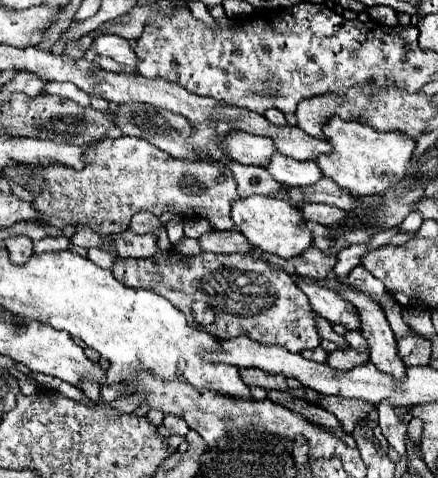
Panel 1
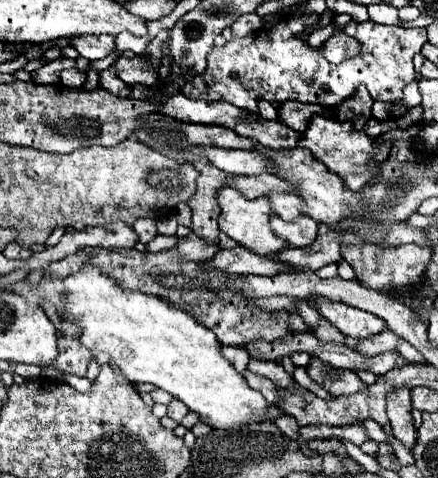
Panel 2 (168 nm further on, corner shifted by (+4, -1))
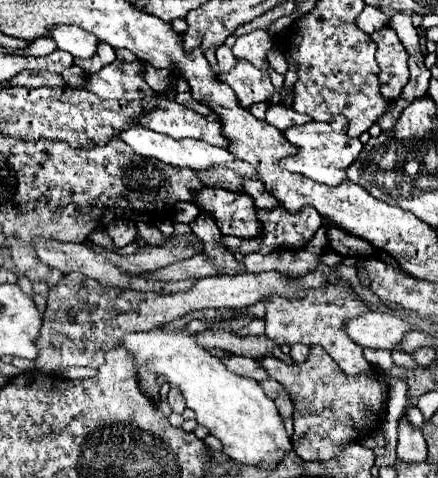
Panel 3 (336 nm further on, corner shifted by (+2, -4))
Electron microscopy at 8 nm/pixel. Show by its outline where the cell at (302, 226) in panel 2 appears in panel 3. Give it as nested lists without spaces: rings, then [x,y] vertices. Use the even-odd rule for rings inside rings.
[[[276,206],[272,210],[258,208],[256,216],[262,224],[262,234],[252,238],[252,240],[240,240],[240,238],[234,238],[234,236],[224,236],[222,242],[226,244],[228,250],[232,250],[232,252],[238,250],[242,254],[250,254],[250,252],[256,252],[256,250],[262,252],[262,254],[268,254],[268,252],[274,252],[274,250],[300,250],[300,248],[304,248],[304,244],[308,244],[308,240],[322,226],[322,216],[312,206],[304,206],[296,214],[290,214],[284,206]]]

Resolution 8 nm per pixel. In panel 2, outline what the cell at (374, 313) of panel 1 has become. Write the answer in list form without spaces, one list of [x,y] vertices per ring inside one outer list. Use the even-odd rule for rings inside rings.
[[[392,389],[386,395],[386,411],[394,431],[394,437],[402,441],[406,447],[414,447],[416,429],[412,421],[412,405],[410,405],[410,389]]]

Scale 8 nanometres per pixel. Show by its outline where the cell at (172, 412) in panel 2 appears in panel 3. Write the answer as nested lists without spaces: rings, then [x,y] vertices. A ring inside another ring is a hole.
[[[172,386],[170,392],[168,392],[168,404],[172,406],[172,412],[178,412],[178,414],[182,414],[184,408],[186,408],[184,396],[182,396],[182,392],[176,386]]]

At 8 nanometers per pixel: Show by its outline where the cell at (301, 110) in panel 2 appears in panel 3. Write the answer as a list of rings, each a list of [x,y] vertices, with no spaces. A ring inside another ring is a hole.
[[[270,104],[268,112],[266,112],[266,122],[276,126],[278,130],[284,130],[284,128],[290,128],[290,126],[298,126],[298,124],[310,122],[310,116],[298,114],[296,110],[284,108],[282,104]]]

